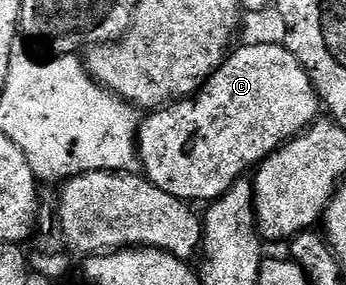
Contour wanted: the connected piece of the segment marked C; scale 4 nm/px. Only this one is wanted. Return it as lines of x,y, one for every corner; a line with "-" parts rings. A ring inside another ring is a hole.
239,45
197,94
141,119
141,173
168,196
209,204
228,192
245,170
261,166
273,150
319,121
318,106
320,110
308,72
285,45

